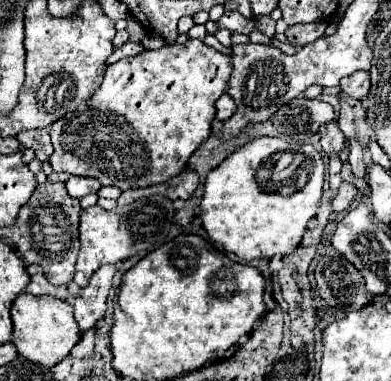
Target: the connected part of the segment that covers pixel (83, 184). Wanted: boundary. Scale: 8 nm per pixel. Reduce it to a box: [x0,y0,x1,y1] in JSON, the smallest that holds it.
[67,177,101,199]

